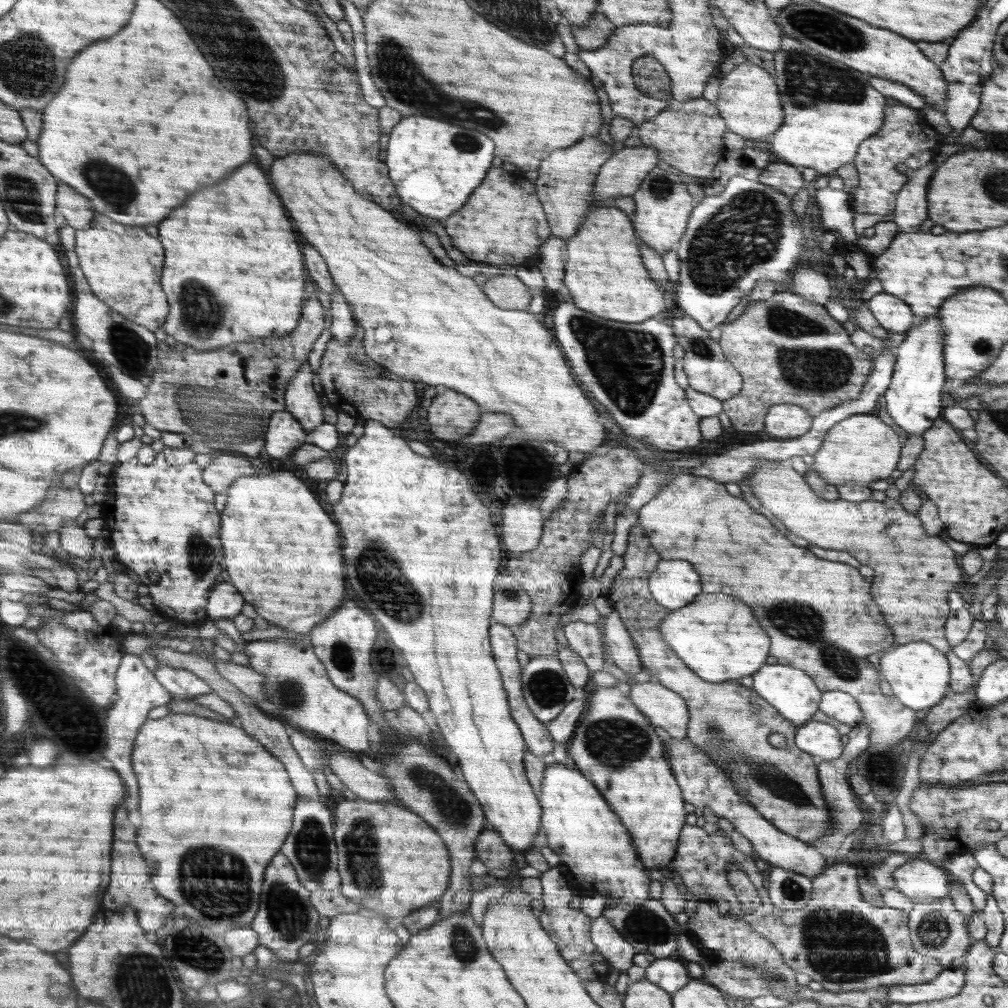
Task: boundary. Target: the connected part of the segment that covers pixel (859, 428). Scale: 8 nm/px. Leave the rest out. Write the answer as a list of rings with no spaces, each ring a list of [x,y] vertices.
[[[870,413],[855,414],[830,428],[822,447],[813,456],[814,463],[810,469],[827,484],[840,486],[852,482],[858,487],[869,487],[876,480],[888,480],[888,476],[896,470],[900,458],[900,440],[880,417]]]

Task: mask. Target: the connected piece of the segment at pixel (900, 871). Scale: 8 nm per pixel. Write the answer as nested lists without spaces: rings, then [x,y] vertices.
[[[914,859],[904,865],[898,866],[892,873],[894,878],[894,889],[902,894],[906,894],[912,902],[928,902],[948,897],[948,875],[940,864],[934,864],[932,861]]]

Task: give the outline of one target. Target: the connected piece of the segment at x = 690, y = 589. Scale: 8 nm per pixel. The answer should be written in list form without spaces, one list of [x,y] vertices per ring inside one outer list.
[[[660,560],[649,578],[653,597],[673,611],[690,604],[700,594],[700,580],[690,562]]]

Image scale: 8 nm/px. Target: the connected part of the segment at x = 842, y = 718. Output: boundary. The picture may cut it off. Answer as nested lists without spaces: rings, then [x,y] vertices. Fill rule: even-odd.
[[[829,691],[822,694],[820,710],[828,717],[852,728],[860,725],[864,718],[857,700],[841,691]]]

